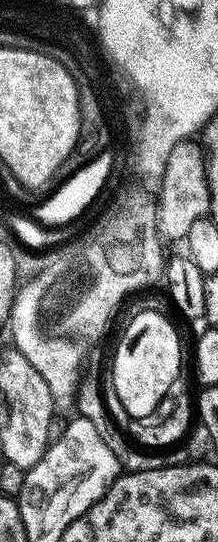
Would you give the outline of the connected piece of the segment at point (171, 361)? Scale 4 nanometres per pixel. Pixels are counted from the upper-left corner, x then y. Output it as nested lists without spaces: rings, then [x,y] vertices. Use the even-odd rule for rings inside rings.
[[[145,309],[137,313],[125,325],[121,338],[117,341],[117,350],[113,353],[111,370],[114,375],[114,387],[111,390],[116,404],[123,404],[130,417],[146,417],[159,407],[160,400],[171,391],[171,383],[182,376],[181,337],[177,329],[161,313]]]

